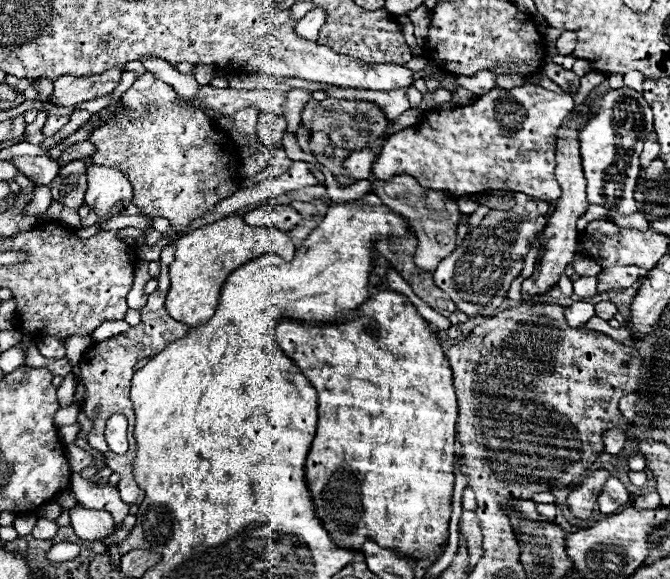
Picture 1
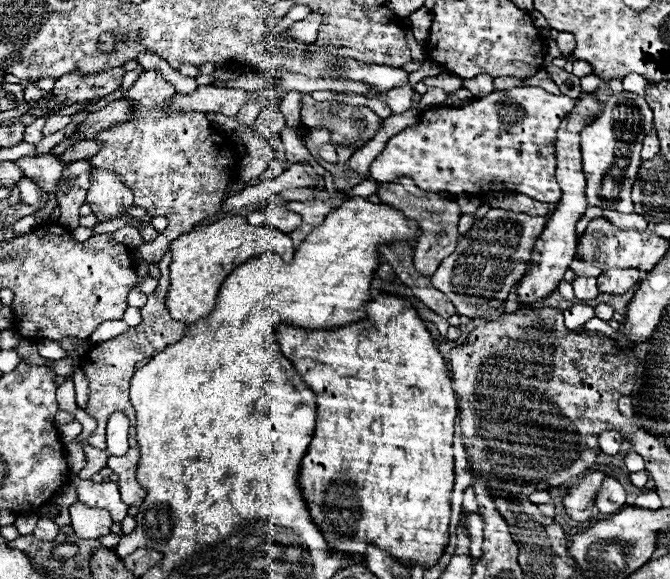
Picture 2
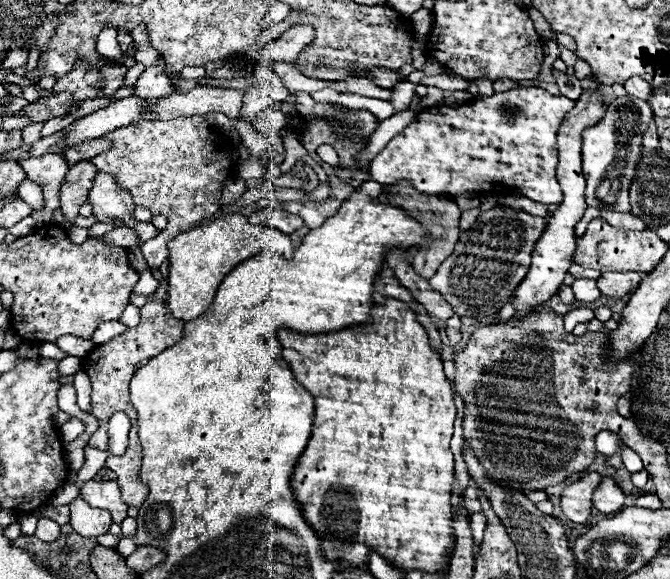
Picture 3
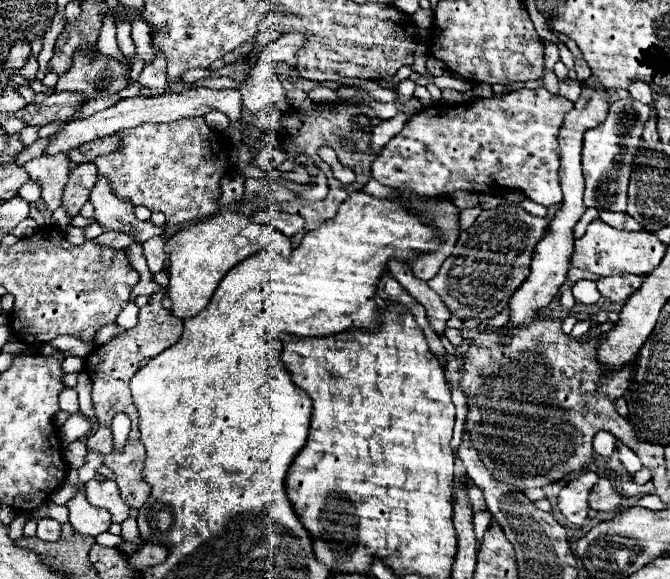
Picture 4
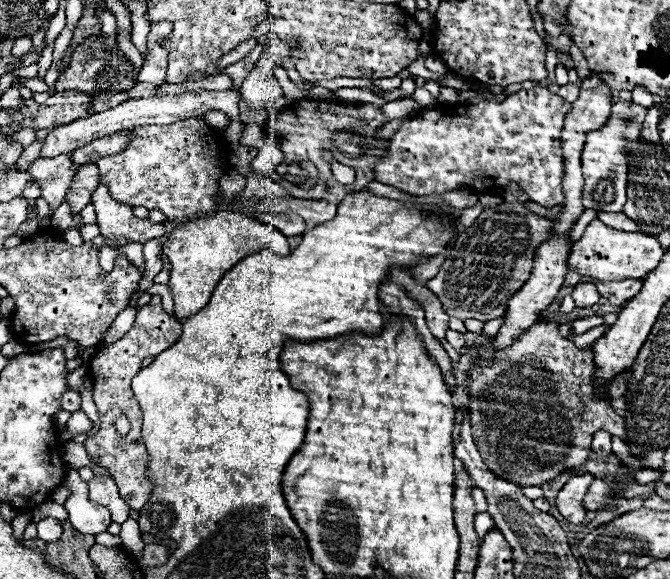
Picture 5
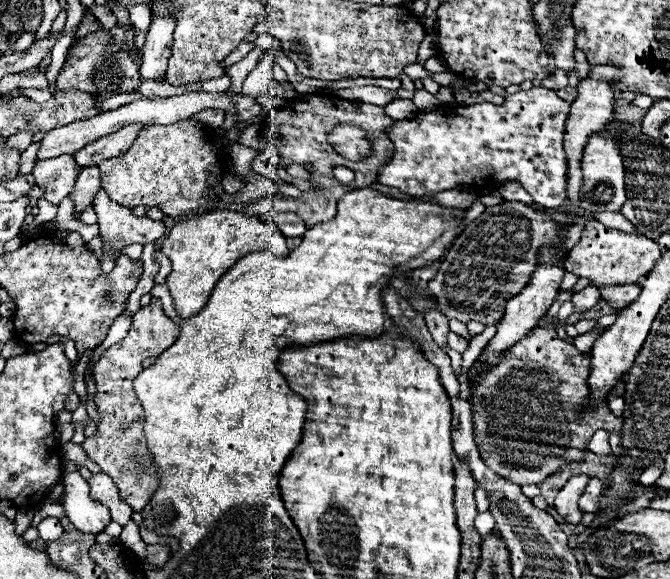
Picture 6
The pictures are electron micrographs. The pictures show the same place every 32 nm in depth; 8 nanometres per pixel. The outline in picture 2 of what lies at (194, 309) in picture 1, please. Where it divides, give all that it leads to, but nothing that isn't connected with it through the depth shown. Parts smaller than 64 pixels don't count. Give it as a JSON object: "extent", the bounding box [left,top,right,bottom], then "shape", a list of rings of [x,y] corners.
{"extent":[166,214,294,324],"shape":[[[226,214],[224,218],[208,226],[198,226],[178,236],[176,240],[172,240],[170,242],[170,252],[172,252],[170,290],[166,296],[166,306],[172,318],[192,324],[208,316],[210,310],[214,308],[214,300],[224,278],[242,262],[246,262],[246,258],[258,256],[268,250],[274,250],[284,260],[290,260],[294,254],[294,246],[288,234],[270,226],[250,226],[246,218],[238,214]]]}

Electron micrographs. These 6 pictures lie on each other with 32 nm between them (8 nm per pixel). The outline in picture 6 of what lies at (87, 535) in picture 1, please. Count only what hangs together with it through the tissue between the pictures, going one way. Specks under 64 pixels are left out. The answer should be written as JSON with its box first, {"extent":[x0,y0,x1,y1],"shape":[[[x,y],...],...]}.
{"extent":[62,472,110,534],"shape":[[[72,472],[64,478],[62,506],[64,506],[64,512],[70,518],[70,522],[80,532],[100,534],[106,528],[106,524],[110,522],[108,508],[98,504],[96,500],[92,500],[90,486],[78,472]]]}

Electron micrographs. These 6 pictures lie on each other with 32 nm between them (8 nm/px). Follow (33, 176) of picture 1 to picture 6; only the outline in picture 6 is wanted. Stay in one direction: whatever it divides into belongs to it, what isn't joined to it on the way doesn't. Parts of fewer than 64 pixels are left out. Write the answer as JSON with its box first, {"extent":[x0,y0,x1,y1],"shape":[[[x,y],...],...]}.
{"extent":[32,154,78,204],"shape":[[[62,154],[58,158],[48,158],[36,162],[32,176],[36,184],[44,190],[44,196],[52,204],[60,204],[72,190],[78,178],[78,166],[74,156]]]}

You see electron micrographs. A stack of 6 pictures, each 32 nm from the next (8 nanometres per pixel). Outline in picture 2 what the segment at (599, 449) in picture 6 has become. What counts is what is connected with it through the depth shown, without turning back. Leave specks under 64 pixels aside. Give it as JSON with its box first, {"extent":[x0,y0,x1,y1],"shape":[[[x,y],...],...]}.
{"extent":[598,430,624,456],"shape":[[[606,430],[606,432],[600,432],[600,436],[598,436],[598,448],[600,448],[600,452],[604,452],[608,456],[618,454],[622,450],[622,444],[624,444],[624,438],[620,432]]]}

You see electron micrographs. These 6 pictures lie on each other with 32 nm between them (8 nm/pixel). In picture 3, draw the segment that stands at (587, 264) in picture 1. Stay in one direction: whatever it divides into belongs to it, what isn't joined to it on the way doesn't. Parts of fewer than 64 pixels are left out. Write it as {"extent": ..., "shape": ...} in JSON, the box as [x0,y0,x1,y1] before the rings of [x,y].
{"extent":[570,264,600,280],"shape":[[[572,264],[572,266],[570,266],[570,274],[572,274],[574,280],[576,280],[576,278],[594,278],[594,280],[600,278],[600,272],[590,270],[590,268],[584,268],[584,266],[578,266],[578,264]]]}

